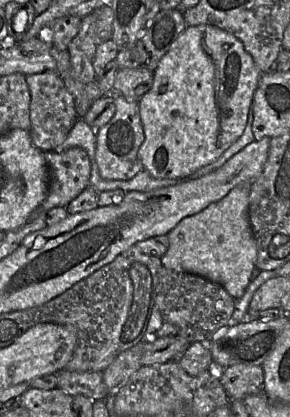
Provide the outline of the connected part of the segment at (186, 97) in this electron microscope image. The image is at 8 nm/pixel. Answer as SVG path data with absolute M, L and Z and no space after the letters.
M201 24L187 26L171 45L167 53L161 58L154 71L154 81L150 90L140 100L139 113L144 131L144 141L138 150L138 157L144 170L151 176L159 179L172 179L188 176L200 168L216 161L244 132L248 120L249 109L252 106L255 91L263 74L256 66L252 56L245 50L243 43L232 33L219 27Z

